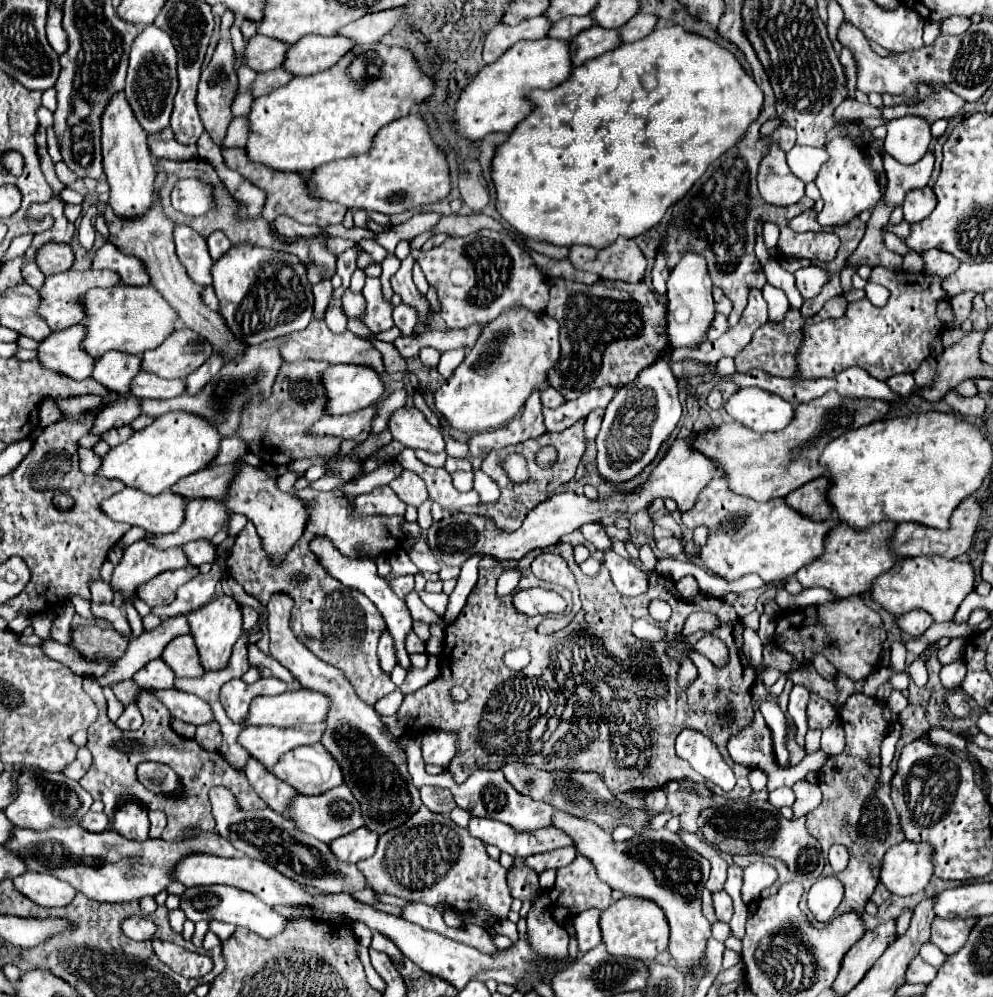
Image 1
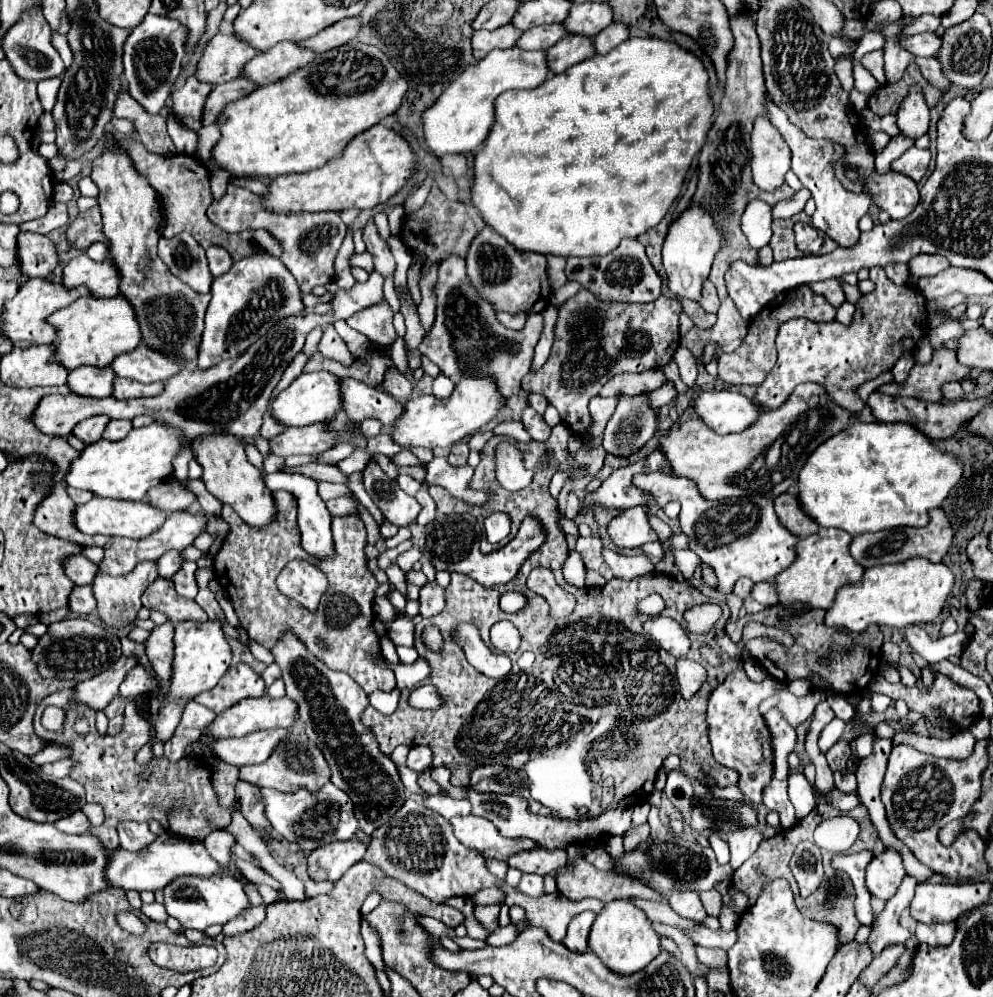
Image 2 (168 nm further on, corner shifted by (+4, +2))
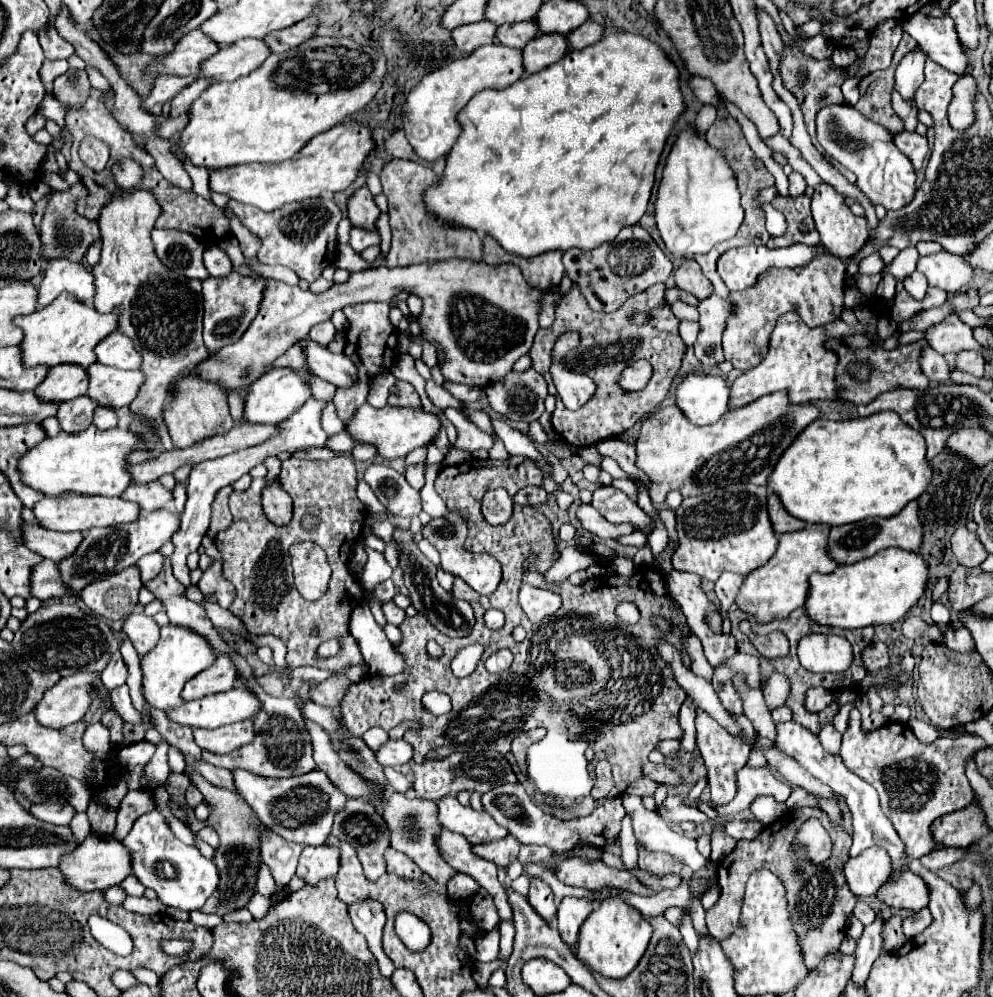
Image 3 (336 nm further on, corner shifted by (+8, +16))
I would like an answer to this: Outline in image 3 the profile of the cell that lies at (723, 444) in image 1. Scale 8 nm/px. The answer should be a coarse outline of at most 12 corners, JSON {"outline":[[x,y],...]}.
{"outline":[[773,392],[711,426],[643,420],[637,466],[663,504],[737,480],[767,486],[819,416]]}

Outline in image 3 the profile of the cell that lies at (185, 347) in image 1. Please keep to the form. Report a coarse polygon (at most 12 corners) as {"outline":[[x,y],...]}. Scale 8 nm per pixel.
{"outline":[[119,330],[95,348],[105,366],[137,370],[141,364],[133,340]]}

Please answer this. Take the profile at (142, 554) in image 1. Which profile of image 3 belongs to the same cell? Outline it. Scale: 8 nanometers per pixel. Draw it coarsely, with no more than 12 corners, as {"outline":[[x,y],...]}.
{"outline":[[131,566],[87,584],[87,608],[109,620],[133,614],[143,584]]}

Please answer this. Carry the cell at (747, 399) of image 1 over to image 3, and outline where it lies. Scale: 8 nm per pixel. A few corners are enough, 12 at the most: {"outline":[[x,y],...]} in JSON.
{"outline":[[689,374],[677,406],[697,426],[729,412],[723,376]]}

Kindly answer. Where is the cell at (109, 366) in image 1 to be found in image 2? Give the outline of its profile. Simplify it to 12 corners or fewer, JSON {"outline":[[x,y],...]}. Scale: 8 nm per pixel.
{"outline":[[79,366],[67,376],[71,394],[107,398],[111,368]]}

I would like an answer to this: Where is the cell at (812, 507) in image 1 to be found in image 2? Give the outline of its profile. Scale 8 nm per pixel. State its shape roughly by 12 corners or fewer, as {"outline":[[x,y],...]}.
{"outline":[[795,494],[775,498],[779,522],[797,538],[819,526],[799,510]]}

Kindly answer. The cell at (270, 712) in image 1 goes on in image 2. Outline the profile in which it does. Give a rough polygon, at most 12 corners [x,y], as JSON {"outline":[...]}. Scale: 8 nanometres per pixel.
{"outline":[[247,698],[203,728],[203,736],[235,738],[289,728],[291,698]]}

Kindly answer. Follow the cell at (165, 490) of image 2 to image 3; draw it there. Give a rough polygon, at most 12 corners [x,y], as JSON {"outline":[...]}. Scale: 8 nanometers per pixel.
{"outline":[[155,480],[129,484],[121,498],[143,512],[163,508],[173,494]]}

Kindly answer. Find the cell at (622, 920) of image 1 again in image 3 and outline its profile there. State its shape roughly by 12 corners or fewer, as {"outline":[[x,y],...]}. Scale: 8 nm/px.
{"outline":[[607,898],[583,922],[577,958],[625,978],[653,928],[639,910]]}

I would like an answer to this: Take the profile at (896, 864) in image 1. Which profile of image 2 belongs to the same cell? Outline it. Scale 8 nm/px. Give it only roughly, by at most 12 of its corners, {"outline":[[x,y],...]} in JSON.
{"outline":[[895,850],[877,854],[865,868],[871,896],[889,900],[905,876]]}

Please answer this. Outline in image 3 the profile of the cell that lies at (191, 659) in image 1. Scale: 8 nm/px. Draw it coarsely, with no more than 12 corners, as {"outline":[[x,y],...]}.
{"outline":[[131,614],[123,630],[139,656],[159,642],[159,626],[151,616]]}

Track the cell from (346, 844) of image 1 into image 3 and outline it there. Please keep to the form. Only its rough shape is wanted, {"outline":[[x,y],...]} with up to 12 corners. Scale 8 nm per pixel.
{"outline":[[303,848],[297,874],[307,884],[339,872],[339,848]]}

